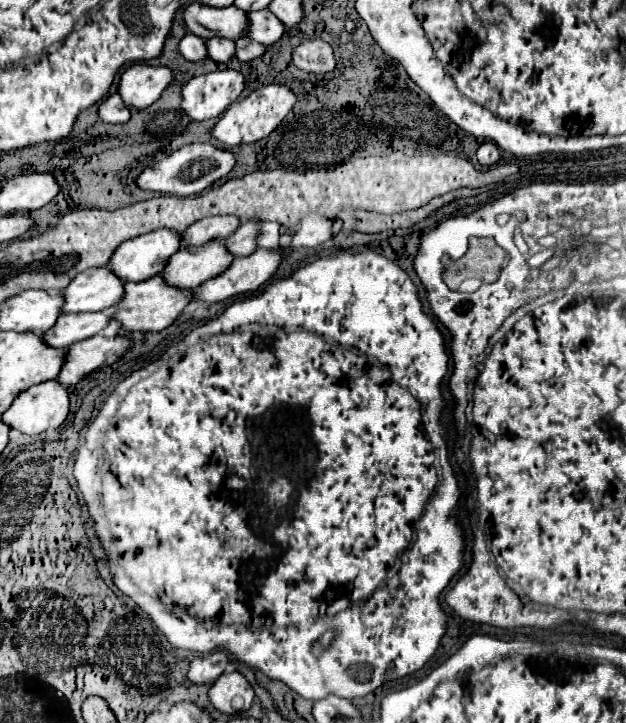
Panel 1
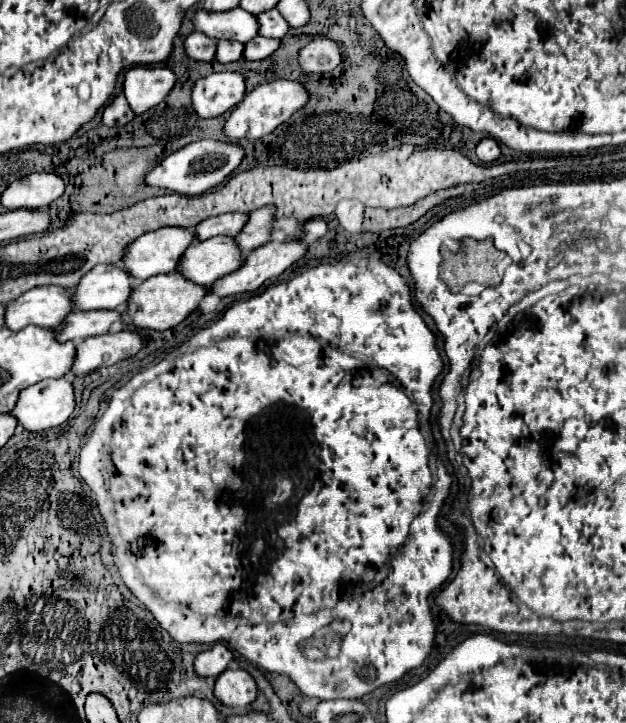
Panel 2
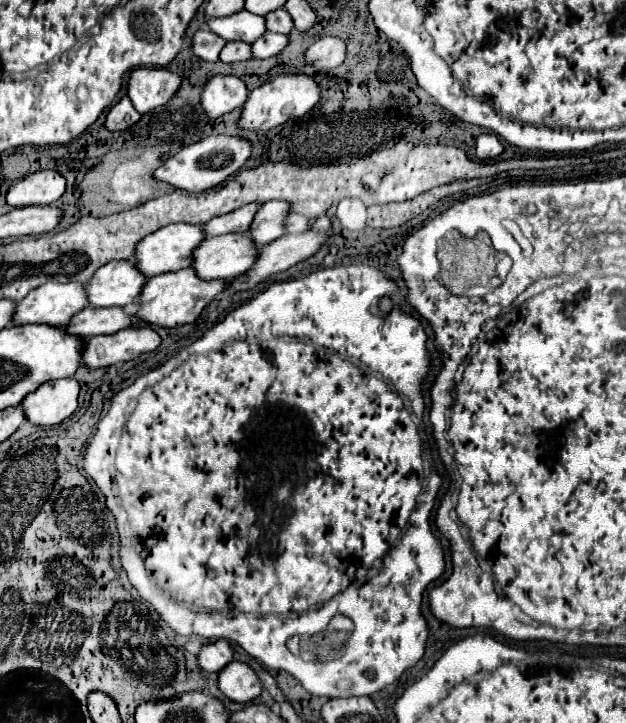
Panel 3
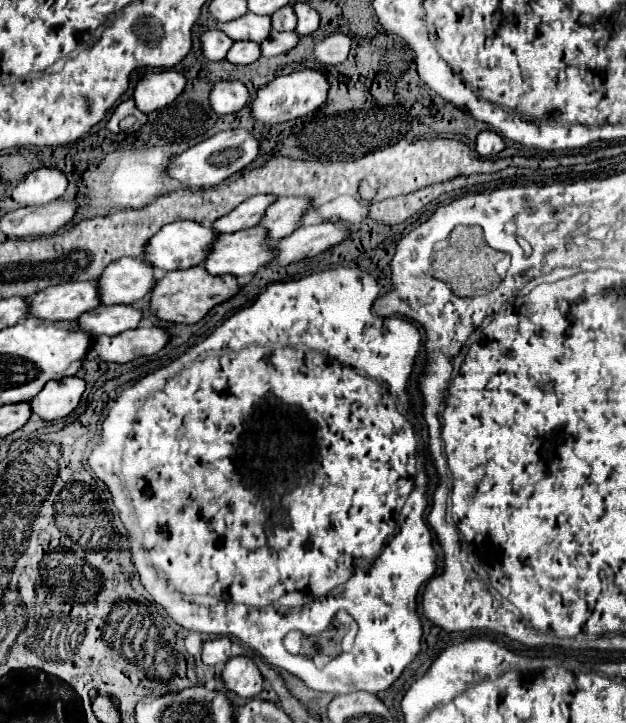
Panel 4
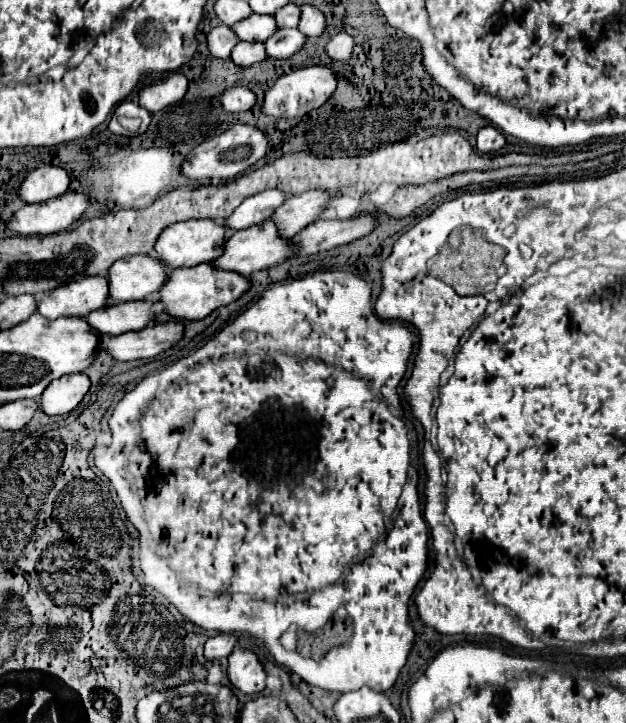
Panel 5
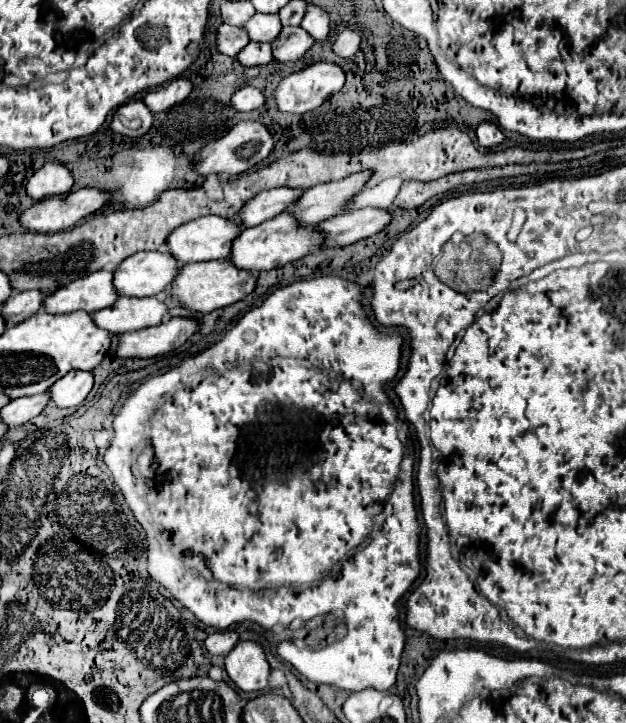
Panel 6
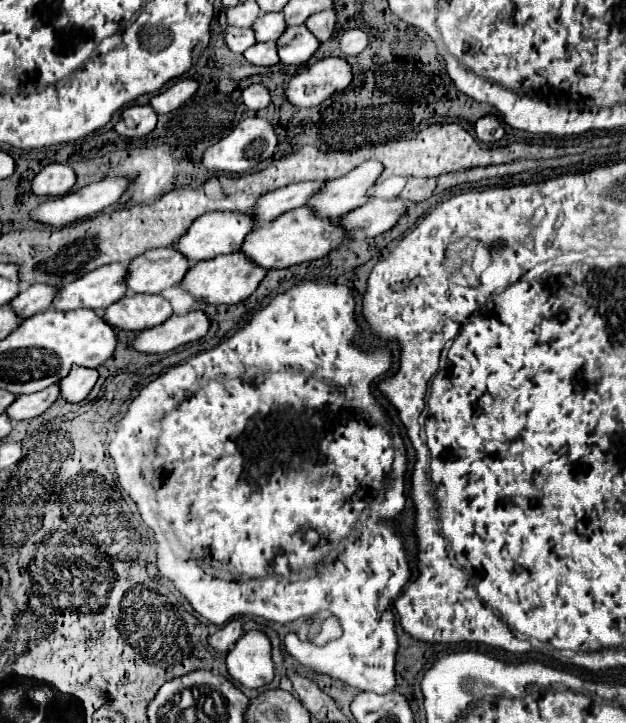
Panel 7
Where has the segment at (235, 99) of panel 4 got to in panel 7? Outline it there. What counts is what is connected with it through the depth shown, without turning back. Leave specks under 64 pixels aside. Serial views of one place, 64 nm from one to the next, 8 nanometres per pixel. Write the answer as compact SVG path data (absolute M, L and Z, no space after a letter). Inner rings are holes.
M250 84L242 90L242 102L248 110L262 110L270 104L270 90L262 84Z

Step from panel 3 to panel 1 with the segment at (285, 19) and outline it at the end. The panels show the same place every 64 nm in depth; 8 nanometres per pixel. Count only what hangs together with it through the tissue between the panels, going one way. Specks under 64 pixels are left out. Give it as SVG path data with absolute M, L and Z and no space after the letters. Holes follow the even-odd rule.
M268 10L250 12L248 20L250 20L250 38L262 44L274 44L276 40L282 38L286 30L284 24L280 24L280 20L276 20L276 16L272 16L272 12Z

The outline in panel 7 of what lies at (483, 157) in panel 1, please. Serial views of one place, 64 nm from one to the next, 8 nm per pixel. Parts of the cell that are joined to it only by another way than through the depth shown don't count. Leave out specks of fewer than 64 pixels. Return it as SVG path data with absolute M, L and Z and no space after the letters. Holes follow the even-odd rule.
M492 114L482 116L482 118L476 122L476 136L478 136L478 140L482 140L482 142L486 142L486 144L496 142L496 140L500 140L500 138L504 136L504 126L502 126L502 122L500 122L496 116L492 116Z

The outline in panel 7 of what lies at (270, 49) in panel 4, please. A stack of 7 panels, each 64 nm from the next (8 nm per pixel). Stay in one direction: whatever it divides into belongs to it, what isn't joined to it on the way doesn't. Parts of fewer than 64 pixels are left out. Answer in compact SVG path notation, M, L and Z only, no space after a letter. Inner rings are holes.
M288 26L276 44L282 64L306 64L320 48L320 42L306 26Z

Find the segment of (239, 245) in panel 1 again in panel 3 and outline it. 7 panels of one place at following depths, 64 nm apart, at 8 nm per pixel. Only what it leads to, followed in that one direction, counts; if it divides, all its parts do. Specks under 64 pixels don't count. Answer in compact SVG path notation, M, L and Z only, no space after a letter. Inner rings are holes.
M282 200L266 202L258 210L258 214L248 230L248 236L252 236L256 246L274 242L276 238L280 238L284 234L284 220L288 218L290 212L292 212L292 204L288 204L288 202L282 202Z

